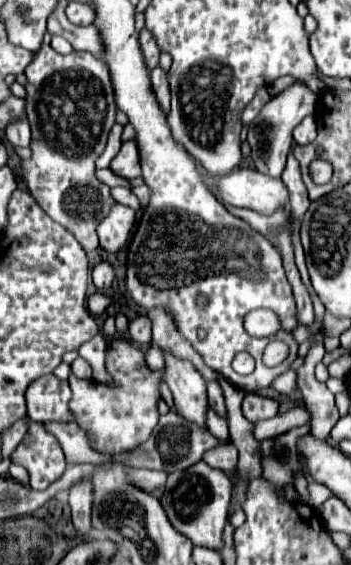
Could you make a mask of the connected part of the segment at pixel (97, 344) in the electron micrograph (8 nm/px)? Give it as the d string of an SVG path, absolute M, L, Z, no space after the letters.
M97 333L77 349L79 356L91 365L93 379L97 381L109 381L109 373L105 371L105 347L107 347L105 337Z

